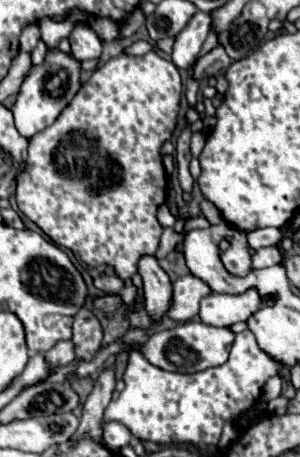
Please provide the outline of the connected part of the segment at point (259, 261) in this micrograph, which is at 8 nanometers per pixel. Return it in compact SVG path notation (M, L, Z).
M264 247L264 249L258 249L256 255L252 257L252 267L254 269L264 269L264 267L278 265L280 261L282 261L282 255L280 255L278 247Z

